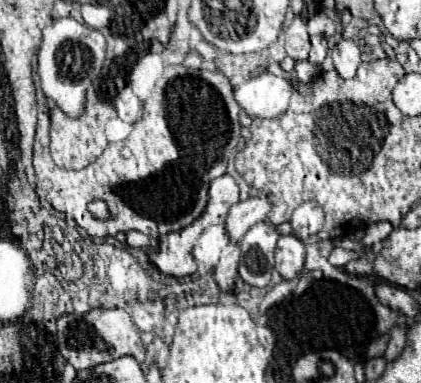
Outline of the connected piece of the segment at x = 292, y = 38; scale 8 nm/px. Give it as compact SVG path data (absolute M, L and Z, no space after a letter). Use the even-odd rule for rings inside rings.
M295 16L293 24L287 28L285 50L295 62L307 60L309 50L311 50L311 42L309 42L309 34L307 34L307 22L303 16Z

